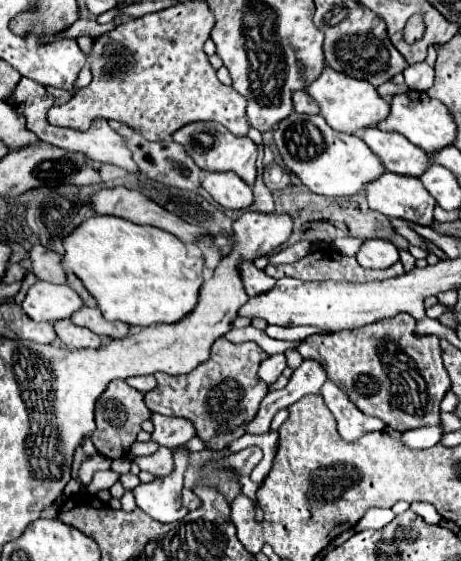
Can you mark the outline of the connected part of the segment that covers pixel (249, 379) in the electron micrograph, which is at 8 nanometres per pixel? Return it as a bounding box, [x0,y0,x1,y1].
[145,337,269,451]

